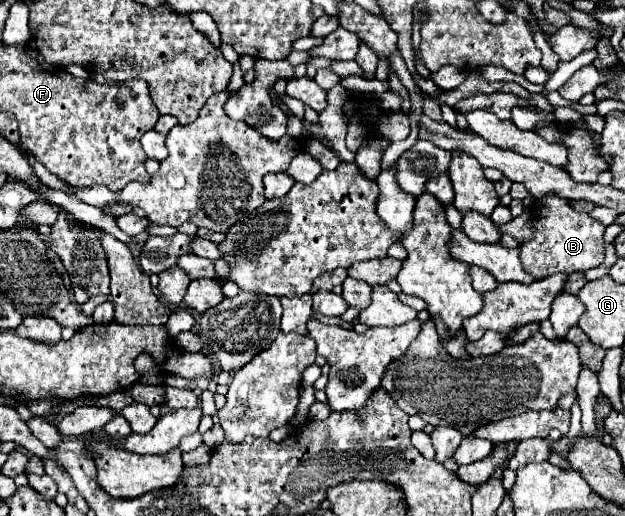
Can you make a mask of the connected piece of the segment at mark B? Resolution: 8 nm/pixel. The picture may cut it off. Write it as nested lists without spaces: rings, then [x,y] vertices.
[[[547,195],[533,203],[533,219],[535,219],[535,237],[521,245],[521,263],[523,269],[535,279],[549,277],[553,273],[585,273],[603,263],[605,247],[603,247],[603,231],[605,225],[591,219],[587,213],[573,211],[567,199],[557,195]]]

